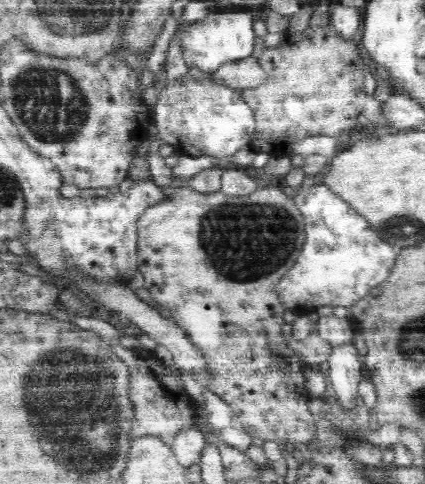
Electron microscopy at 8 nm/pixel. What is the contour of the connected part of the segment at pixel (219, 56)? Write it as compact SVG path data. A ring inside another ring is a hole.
M222 12L208 14L204 20L178 26L172 40L181 44L182 57L187 67L196 67L207 74L216 72L226 63L250 57L255 46L259 45L254 34L254 23L257 18L248 12Z

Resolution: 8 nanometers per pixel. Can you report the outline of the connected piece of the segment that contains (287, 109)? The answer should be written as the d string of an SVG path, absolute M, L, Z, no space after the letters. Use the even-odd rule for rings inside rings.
M330 24L314 31L308 26L303 32L286 32L285 39L272 48L263 48L258 58L267 78L254 88L241 90L241 98L254 111L256 130L253 142L248 146L251 156L266 151L271 156L288 156L294 142L316 135L340 136L345 130L359 126L358 115L363 114L373 122L374 130L384 132L380 101L368 96L364 85L365 53L361 45L341 38Z

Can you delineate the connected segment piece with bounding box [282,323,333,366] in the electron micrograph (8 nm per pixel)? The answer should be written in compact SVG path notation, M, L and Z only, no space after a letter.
M284 323L282 332L288 338L290 348L301 357L306 365L319 366L322 362L328 360L333 346L327 340L324 340L316 330L302 340L291 339L292 326L289 323Z

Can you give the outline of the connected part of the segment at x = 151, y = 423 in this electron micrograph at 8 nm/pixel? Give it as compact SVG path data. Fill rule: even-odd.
M149 350L135 351L139 362L134 370L129 370L130 374L130 400L134 403L134 420L129 434L130 442L138 436L154 435L162 439L164 443L170 445L174 442L178 431L182 429L198 429L206 419L206 412L197 410L176 374L164 366L161 361Z

